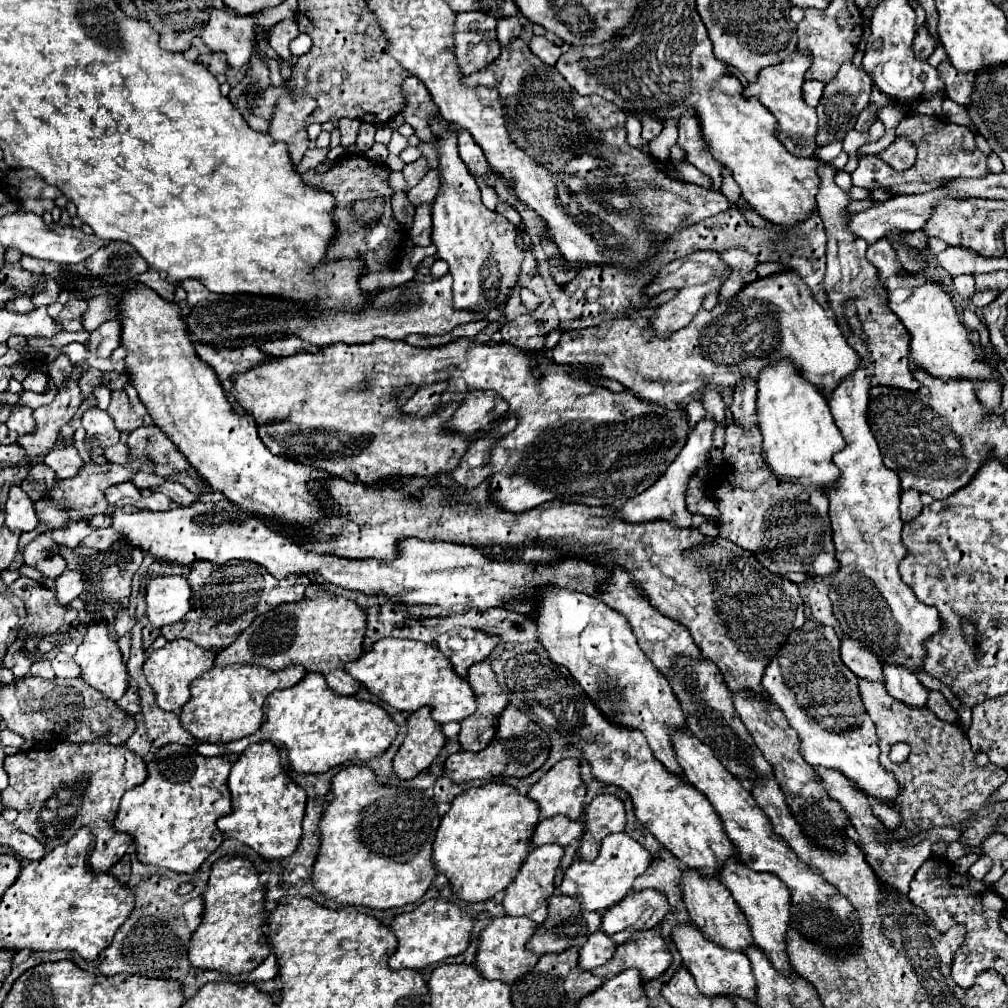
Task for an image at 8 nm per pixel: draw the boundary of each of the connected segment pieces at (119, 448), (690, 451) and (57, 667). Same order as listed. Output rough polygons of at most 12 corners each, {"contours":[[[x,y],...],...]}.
{"contours":[[[118,442],[104,450],[110,462],[128,462],[128,446]],[[704,416],[662,478],[616,514],[688,528],[686,488],[710,462],[716,420]],[[58,654],[52,668],[58,678],[78,678],[80,666],[72,656]]]}

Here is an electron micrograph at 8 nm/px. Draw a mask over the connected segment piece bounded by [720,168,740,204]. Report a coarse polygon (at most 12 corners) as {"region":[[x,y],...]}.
{"region":[[724,168],[724,182],[720,192],[736,204],[740,188],[732,174]]}

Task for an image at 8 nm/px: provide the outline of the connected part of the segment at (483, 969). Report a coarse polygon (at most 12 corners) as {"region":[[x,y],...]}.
{"region":[[494,918],[478,936],[474,966],[514,982],[536,966],[524,944],[538,926]]}

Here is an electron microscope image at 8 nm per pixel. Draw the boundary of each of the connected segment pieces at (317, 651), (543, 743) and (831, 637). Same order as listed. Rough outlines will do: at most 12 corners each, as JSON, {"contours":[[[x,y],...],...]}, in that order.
{"contours":[[[312,584],[256,616],[214,666],[300,664],[332,692],[362,654],[366,614]],[[516,706],[500,714],[480,752],[456,752],[444,774],[456,782],[524,778],[550,752],[548,734]],[[806,620],[762,688],[808,764],[888,804],[858,676],[834,628]]]}

